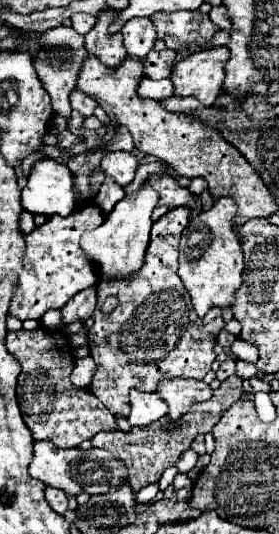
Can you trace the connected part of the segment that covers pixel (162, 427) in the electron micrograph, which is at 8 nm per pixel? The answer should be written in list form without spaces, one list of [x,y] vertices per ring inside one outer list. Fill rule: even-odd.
[[[234,374],[214,390],[212,396],[218,396],[218,402],[216,400],[208,400],[208,402],[202,402],[202,404],[192,404],[190,412],[186,412],[186,416],[182,416],[176,422],[170,420],[170,416],[166,414],[162,420],[156,420],[154,424],[148,424],[148,426],[142,426],[142,428],[132,428],[130,432],[122,432],[122,430],[98,432],[92,438],[92,446],[110,450],[118,460],[122,460],[124,466],[128,468],[130,486],[134,488],[134,492],[138,492],[140,488],[144,488],[144,486],[148,486],[152,482],[158,482],[166,468],[176,466],[180,454],[190,448],[190,442],[198,434],[210,432],[210,428],[220,420],[222,412],[228,410],[234,402],[238,402],[242,398],[242,392],[244,392],[242,378],[238,378]]]

